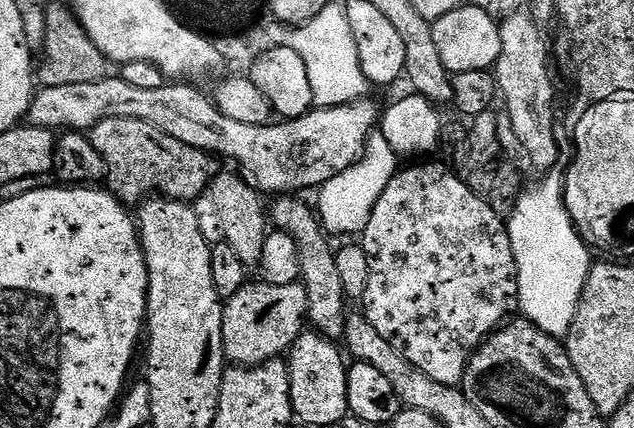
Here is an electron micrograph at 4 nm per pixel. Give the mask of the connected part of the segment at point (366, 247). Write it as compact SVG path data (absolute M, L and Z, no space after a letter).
M414 163L411 169L399 168L397 173L388 183L383 193L379 195L374 209L371 211L371 217L368 219L367 227L360 234L360 244L364 252L368 255L368 291L360 299L360 305L363 305L364 315L392 347L408 363L412 363L428 379L436 379L436 383L444 383L455 387L461 386L462 377L466 374L466 368L470 362L470 356L481 347L483 341L499 328L511 316L510 312L517 310L518 306L518 285L517 285L517 265L513 258L512 243L509 241L509 231L507 222L488 207L485 196L480 192L473 193L456 174L450 169L445 169L442 165L422 165L426 163Z

